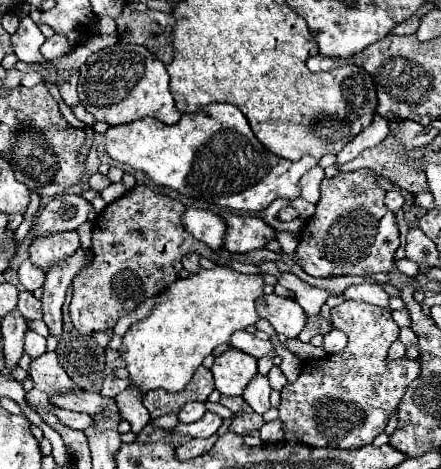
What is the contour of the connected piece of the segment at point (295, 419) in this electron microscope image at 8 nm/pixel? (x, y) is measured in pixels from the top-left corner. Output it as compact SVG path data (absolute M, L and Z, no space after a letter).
M344 300L336 308L330 310L330 320L336 330L342 330L348 336L348 346L338 354L328 354L318 360L306 360L302 362L300 376L296 382L286 384L282 388L282 402L278 406L278 420L282 422L282 430L286 434L292 434L298 442L306 446L328 446L328 448L362 448L366 444L372 444L372 440L384 432L390 414L398 408L404 390L412 380L420 374L420 362L410 358L398 358L388 362L386 354L390 344L398 338L400 328L390 316L388 308L372 306L366 302L354 302Z

